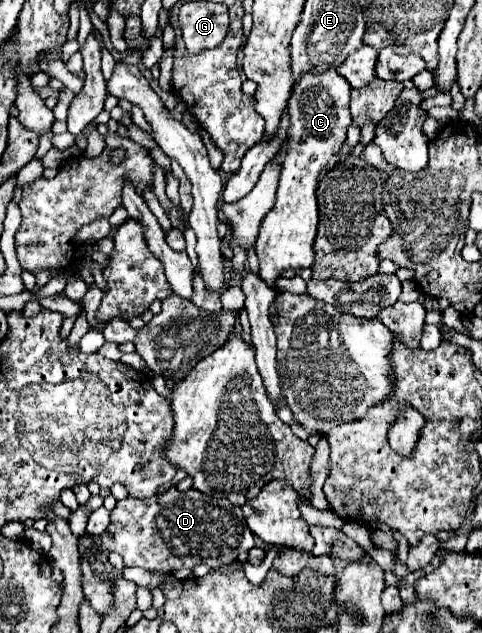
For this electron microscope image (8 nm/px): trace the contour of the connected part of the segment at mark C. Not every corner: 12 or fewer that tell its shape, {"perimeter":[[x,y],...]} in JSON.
{"perimeter":[[305,72],[255,244],[273,288],[313,264],[317,178],[347,138],[349,82]]}

